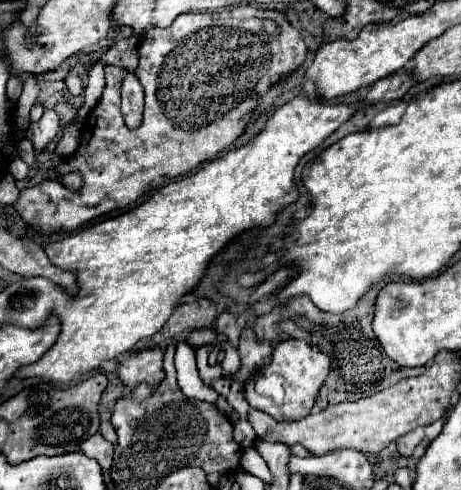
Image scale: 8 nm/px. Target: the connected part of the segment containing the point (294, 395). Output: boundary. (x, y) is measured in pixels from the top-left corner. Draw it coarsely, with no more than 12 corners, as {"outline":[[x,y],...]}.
{"outline":[[303,340],[279,342],[269,372],[285,380],[283,402],[247,384],[251,408],[275,420],[311,412],[331,360]]}

